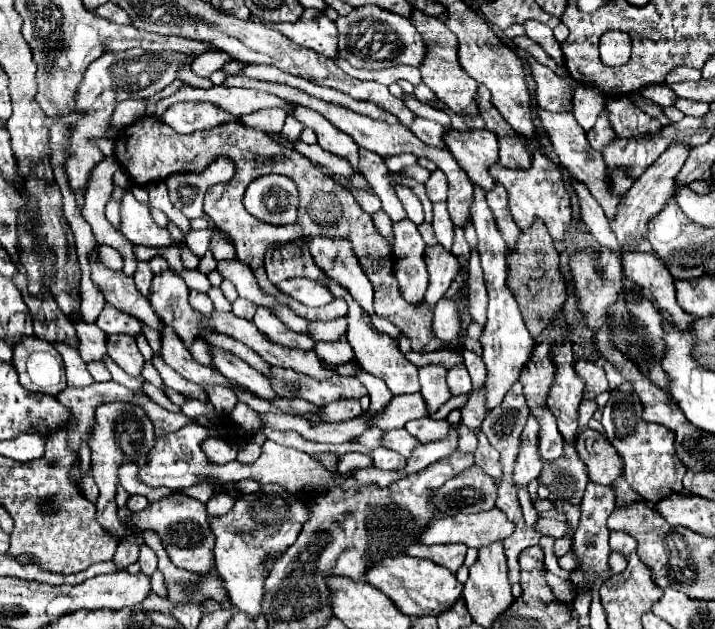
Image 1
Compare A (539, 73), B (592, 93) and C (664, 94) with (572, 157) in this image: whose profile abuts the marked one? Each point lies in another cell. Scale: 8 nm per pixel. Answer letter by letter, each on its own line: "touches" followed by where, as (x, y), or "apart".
A: touches (551, 110)
B: touches (577, 122)
C: apart

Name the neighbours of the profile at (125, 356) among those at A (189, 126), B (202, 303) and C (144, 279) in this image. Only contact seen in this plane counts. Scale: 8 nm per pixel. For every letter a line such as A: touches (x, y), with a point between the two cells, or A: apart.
A: apart
B: apart
C: apart

